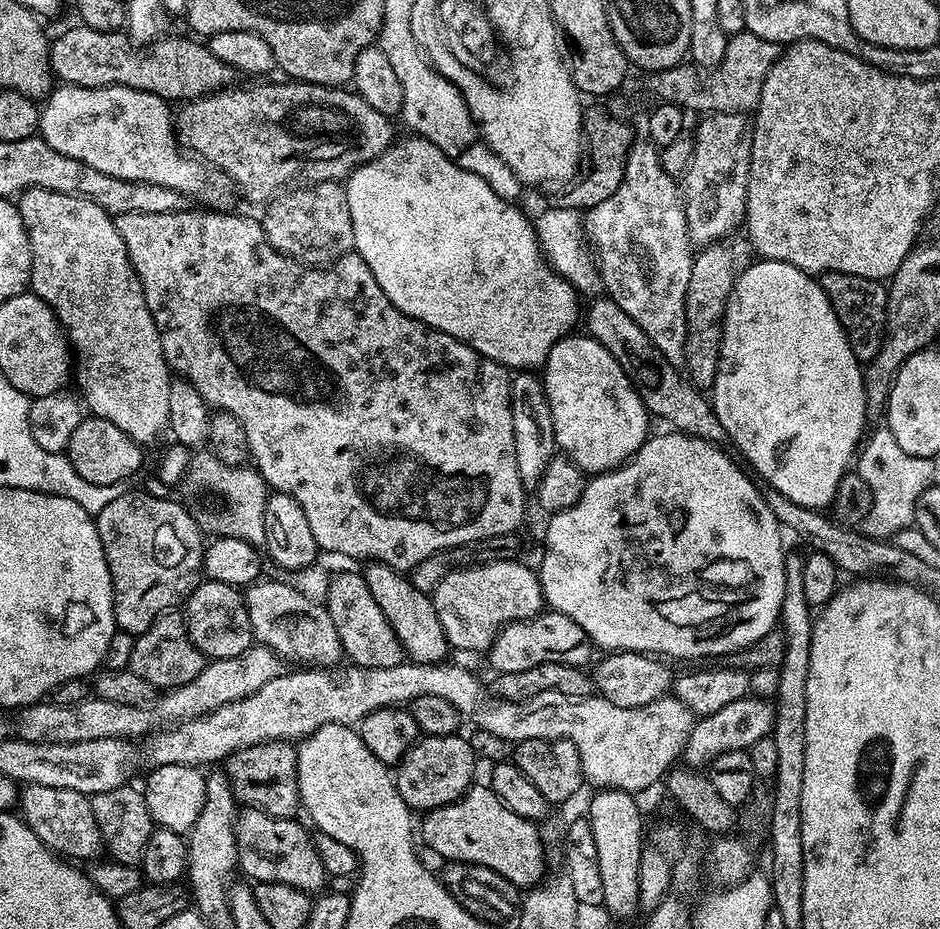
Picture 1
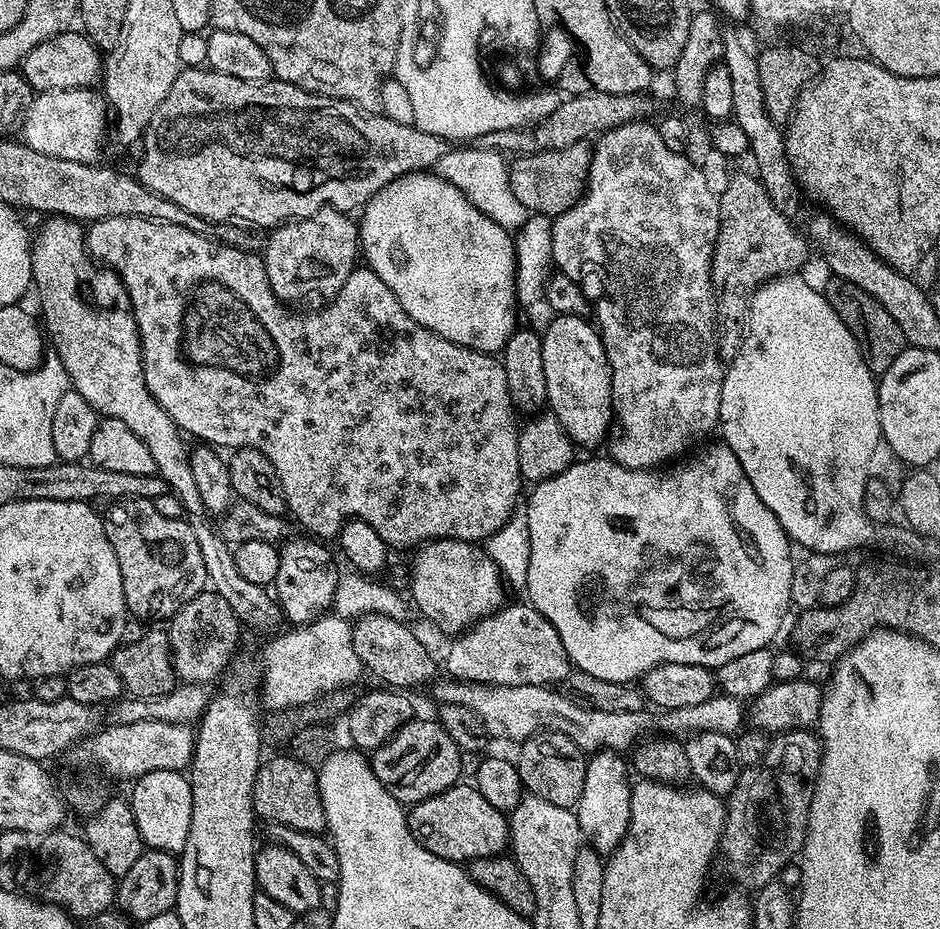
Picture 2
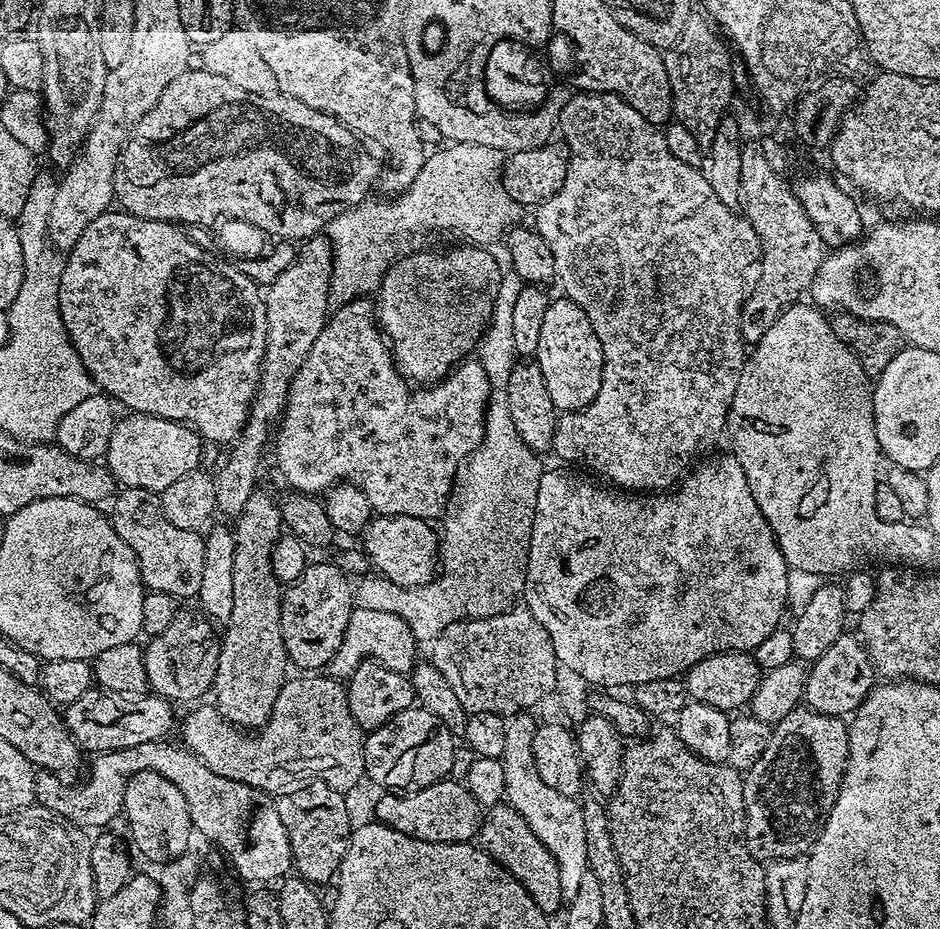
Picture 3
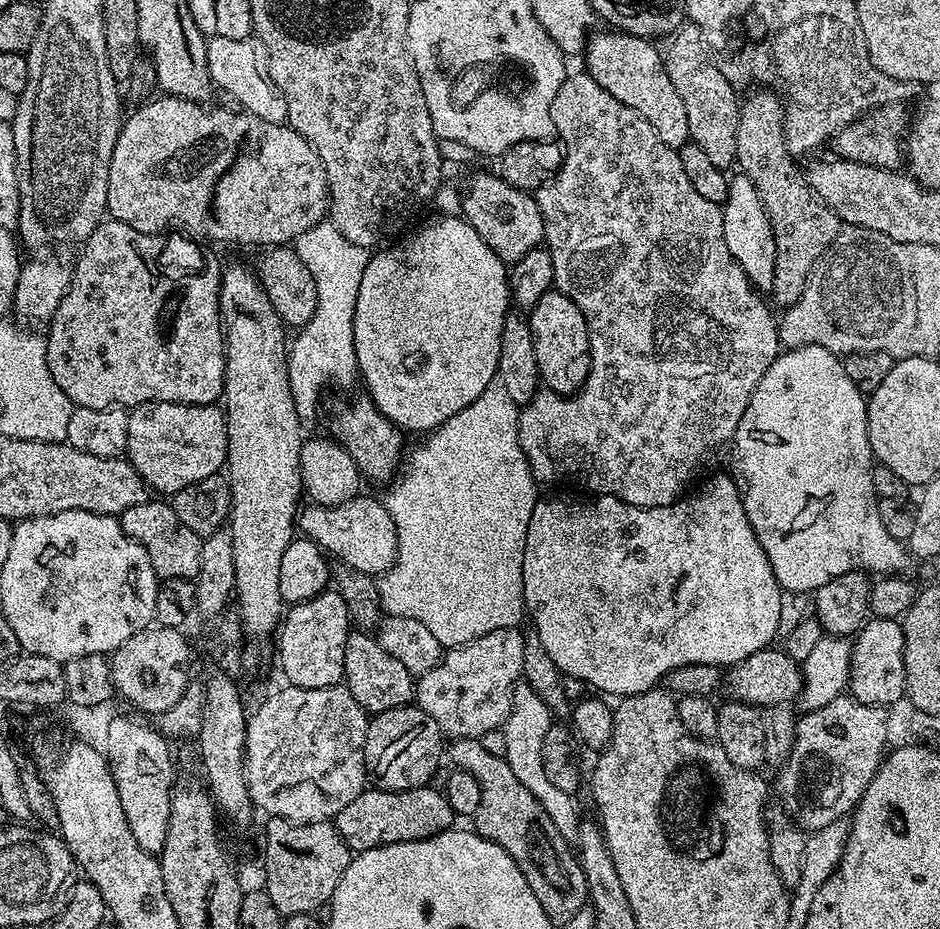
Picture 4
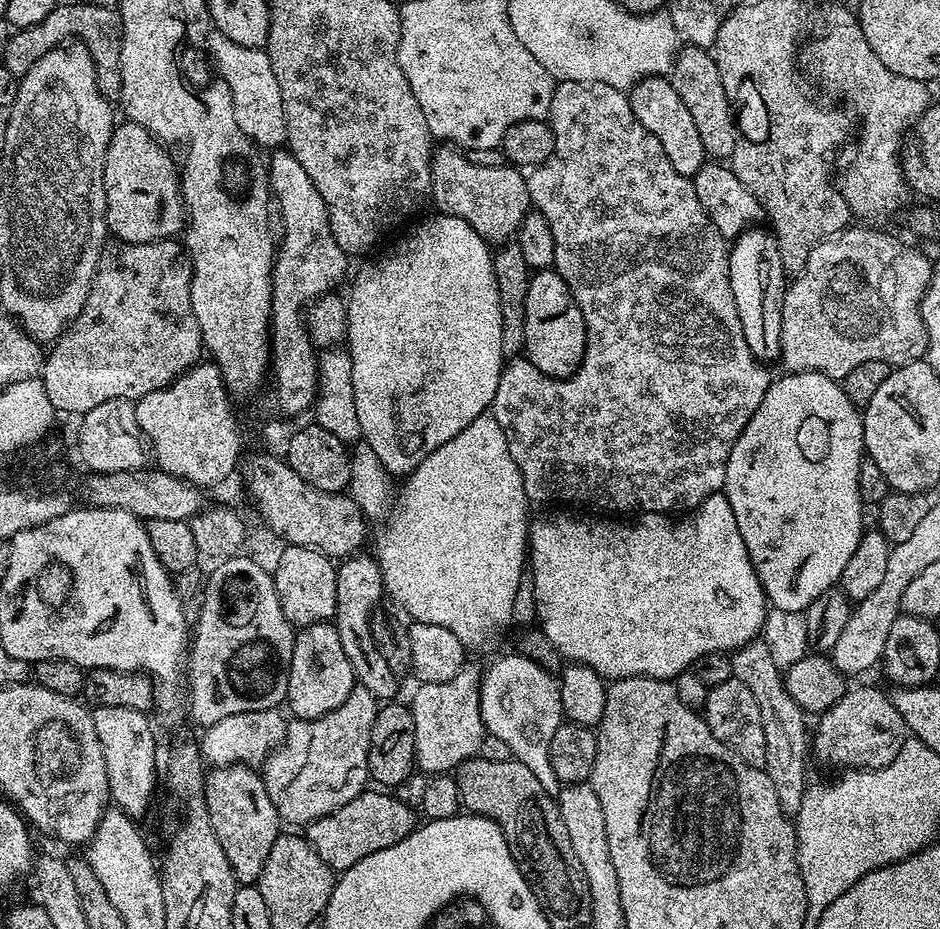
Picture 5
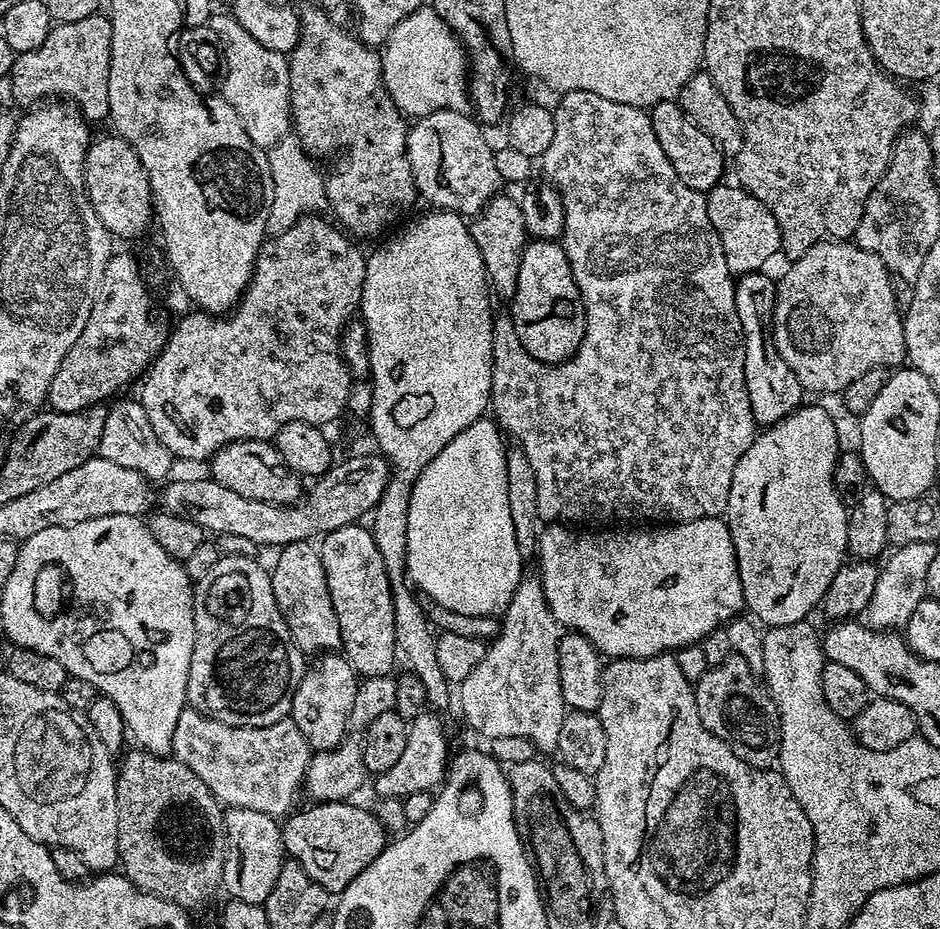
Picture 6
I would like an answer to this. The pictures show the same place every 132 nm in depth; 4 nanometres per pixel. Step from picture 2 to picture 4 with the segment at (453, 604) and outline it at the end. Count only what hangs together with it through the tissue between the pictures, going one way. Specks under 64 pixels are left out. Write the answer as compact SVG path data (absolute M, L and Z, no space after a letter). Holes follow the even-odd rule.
M361 494L350 502L333 508L312 504L298 516L298 528L307 539L324 549L329 557L341 560L354 570L362 570L367 576L381 577L396 562L396 527L388 509L379 499Z

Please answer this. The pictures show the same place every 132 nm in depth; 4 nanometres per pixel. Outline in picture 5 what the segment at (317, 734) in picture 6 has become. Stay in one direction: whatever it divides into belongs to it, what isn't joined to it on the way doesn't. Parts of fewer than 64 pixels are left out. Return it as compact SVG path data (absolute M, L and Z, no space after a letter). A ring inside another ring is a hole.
M323 620L317 624L305 624L295 633L287 681L286 704L292 707L291 715L297 720L315 720L317 716L325 716L330 710L344 704L356 684L356 676L352 673L350 658L346 658L346 650L342 650L342 638L338 638L335 623Z

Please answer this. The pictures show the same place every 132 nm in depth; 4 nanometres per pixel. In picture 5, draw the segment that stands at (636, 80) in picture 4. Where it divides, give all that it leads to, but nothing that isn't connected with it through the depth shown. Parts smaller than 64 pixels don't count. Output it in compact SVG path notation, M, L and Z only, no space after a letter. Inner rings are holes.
M667 75L646 76L632 85L627 97L632 104L634 118L638 118L638 122L642 122L642 126L646 126L654 138L658 138L666 158L670 158L670 166L674 166L678 174L689 178L695 176L696 171L706 163L702 138L698 135L694 117L690 110L686 110L682 98L678 98L678 90L674 90L671 79Z

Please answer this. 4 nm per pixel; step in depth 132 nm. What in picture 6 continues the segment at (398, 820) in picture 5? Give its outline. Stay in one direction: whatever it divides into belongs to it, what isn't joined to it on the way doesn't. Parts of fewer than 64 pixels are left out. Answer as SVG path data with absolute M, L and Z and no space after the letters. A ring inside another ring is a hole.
M325 800L308 807L312 808L301 807L283 821L285 853L296 860L298 866L302 866L302 870L306 870L306 874L310 874L310 878L314 878L314 882L321 884L327 892L339 894L346 886L350 886L350 882L354 882L354 878L358 878L358 874L362 874L362 870L366 870L366 866L370 866L370 862L374 862L374 858L378 858L378 854L382 854L389 843L389 833L374 814L350 806L342 800Z

